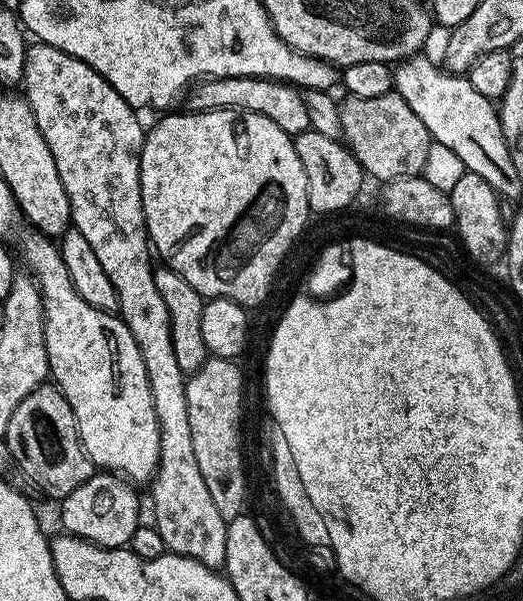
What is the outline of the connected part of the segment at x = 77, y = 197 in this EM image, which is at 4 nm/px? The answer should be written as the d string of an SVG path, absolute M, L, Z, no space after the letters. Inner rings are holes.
M41 42L31 43L27 47L21 87L26 88L24 99L30 104L36 126L40 126L40 134L44 134L44 142L48 142L48 150L52 150L52 158L56 158L56 170L60 170L60 182L64 182L64 190L68 194L72 226L84 234L88 246L92 246L96 254L96 262L100 262L104 274L108 274L112 286L116 286L117 315L128 326L132 338L136 338L136 346L144 358L144 370L148 370L152 406L156 410L160 426L158 470L154 473L152 487L149 489L150 500L154 503L153 527L158 529L160 538L164 538L167 553L187 556L209 568L221 569L226 562L228 522L220 518L220 510L216 510L216 505L212 503L212 494L208 494L204 474L200 474L200 466L196 462L196 450L192 450L192 426L188 426L186 397L188 376L180 370L176 354L172 351L168 306L164 306L164 298L160 298L160 290L156 290L155 265L150 264L152 245L146 234L146 215L142 209L140 190L144 127L138 121L139 113L128 102L124 102L124 98L120 98L120 94L116 94L112 85L103 76L96 74L96 70L72 54L64 54L64 50L56 50L56 46Z

